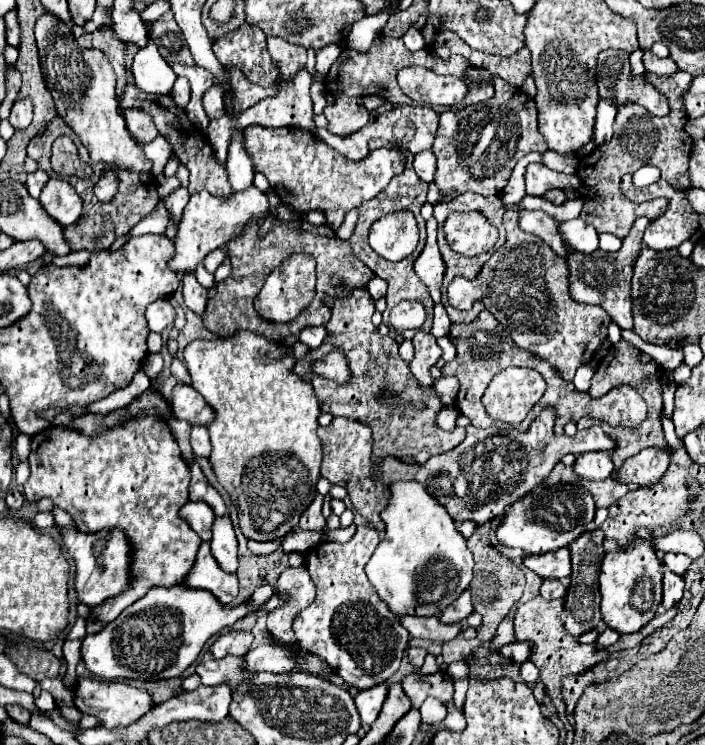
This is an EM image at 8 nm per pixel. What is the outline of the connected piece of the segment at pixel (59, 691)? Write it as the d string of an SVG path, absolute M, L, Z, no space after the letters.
M48 678L48 680L42 680L42 682L40 682L40 686L42 686L42 690L50 692L50 694L52 694L56 700L64 700L68 706L74 706L72 690L64 688L62 680L58 680L58 678Z

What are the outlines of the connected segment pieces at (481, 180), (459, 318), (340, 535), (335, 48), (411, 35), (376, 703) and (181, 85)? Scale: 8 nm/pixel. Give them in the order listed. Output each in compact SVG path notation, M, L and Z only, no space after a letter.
M504 84L502 90L496 90L496 94L486 102L466 106L458 112L442 112L432 152L438 158L434 182L446 192L446 202L462 192L476 192L482 196L502 192L514 164L524 154L546 152L548 146L544 144L544 136L538 132L536 114L536 102L524 96L520 88L508 84Z
M442 296L442 304L446 306L452 322L472 322L484 310L484 304L480 300L476 300L470 310L456 310L456 308L452 308L450 302L448 302L448 296Z
M352 524L352 526L348 526L348 528L338 528L338 530L324 530L324 534L322 534L322 542L348 542L352 536L354 536L354 532L356 532L356 526Z
M337 44L328 45L316 52L316 79L323 80L327 76L330 67L337 60L342 49Z
M410 28L406 34L404 34L404 44L410 52L416 52L416 50L422 50L426 46L424 42L424 36L422 36L422 30L418 28Z
M378 684L376 688L370 688L368 692L358 692L354 696L356 708L364 724L372 724L378 718L386 696L388 696L388 684Z
M186 77L177 78L170 96L179 108L186 108L191 96L190 84Z

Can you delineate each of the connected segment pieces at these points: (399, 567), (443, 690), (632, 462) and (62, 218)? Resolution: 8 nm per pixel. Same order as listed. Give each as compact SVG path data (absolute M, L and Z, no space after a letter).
M394 482L390 486L390 500L388 506L382 510L380 518L384 520L384 538L376 546L370 562L366 564L366 574L370 582L376 586L378 594L386 600L390 610L398 616L412 614L412 616L438 616L448 604L452 604L472 582L472 552L466 546L466 538L458 532L456 522L444 510L444 506L428 494L428 490L420 482Z
M414 672L404 676L400 684L406 696L410 698L412 708L420 708L428 696L434 696L444 704L454 696L454 682L446 672L436 672L436 674Z
M646 448L622 464L622 468L616 472L616 480L626 486L632 484L636 488L654 486L668 470L670 456L672 456L670 448L666 450Z
M50 178L42 188L40 204L64 228L74 224L82 212L82 200L76 190L66 180L58 178Z

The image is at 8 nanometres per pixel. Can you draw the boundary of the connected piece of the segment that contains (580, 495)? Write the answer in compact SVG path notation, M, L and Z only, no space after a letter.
M574 484L538 486L526 496L518 498L510 510L504 512L502 524L496 528L496 538L502 546L520 548L528 556L544 554L562 546L568 546L574 538L586 532L586 526L594 520L596 506L588 490Z

